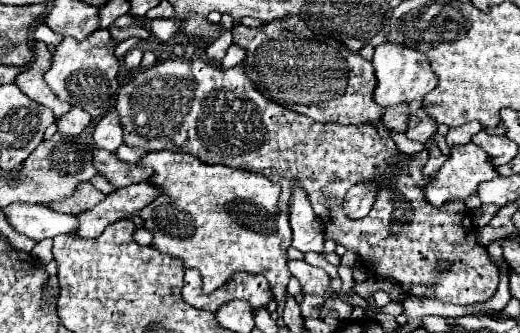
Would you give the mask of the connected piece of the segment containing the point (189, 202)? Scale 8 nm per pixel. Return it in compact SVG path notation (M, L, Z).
M153 151L139 165L155 169L151 181L165 193L139 213L145 219L145 229L155 237L153 247L183 259L187 269L199 269L207 293L223 287L235 271L263 275L277 301L277 315L281 315L287 301L287 279L291 277L287 269L291 225L289 211L279 209L279 183L243 169L207 165L181 151Z

